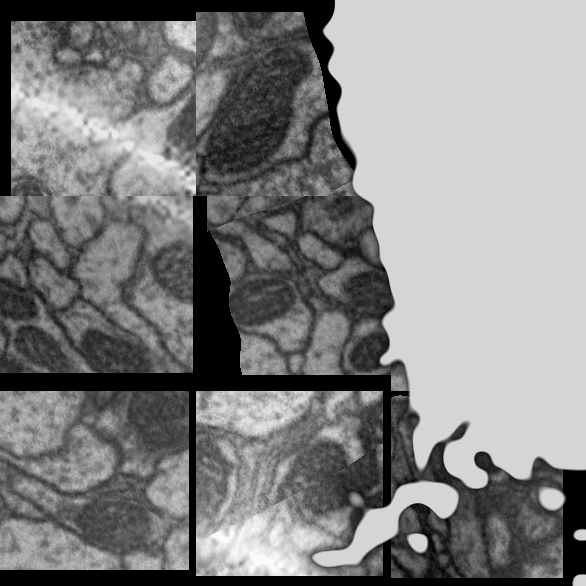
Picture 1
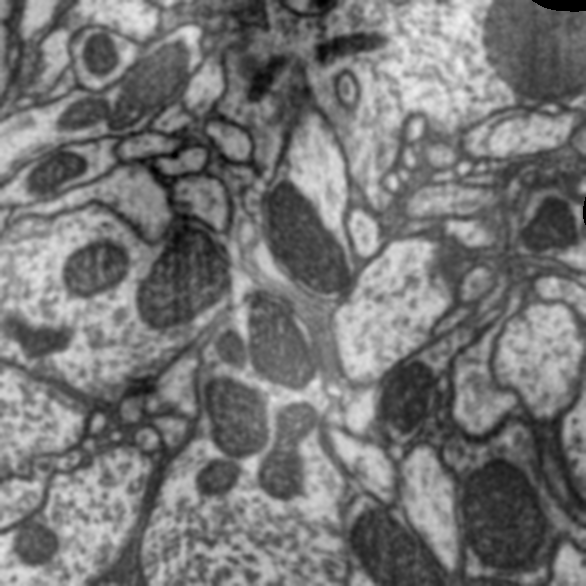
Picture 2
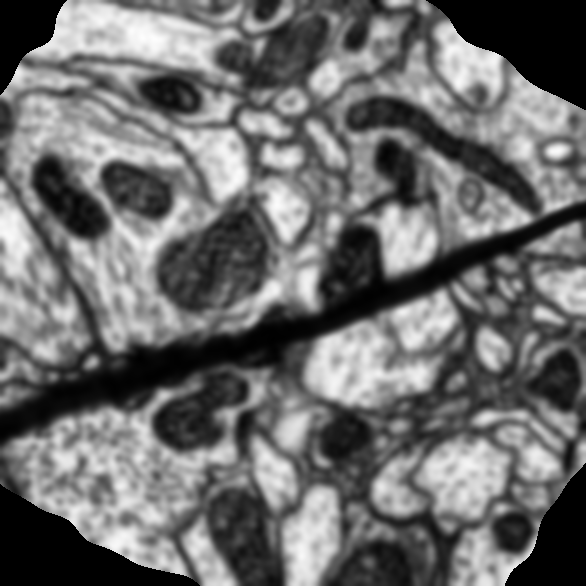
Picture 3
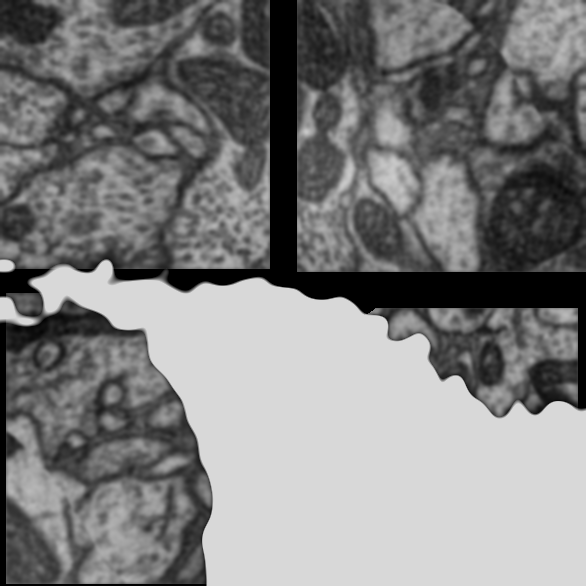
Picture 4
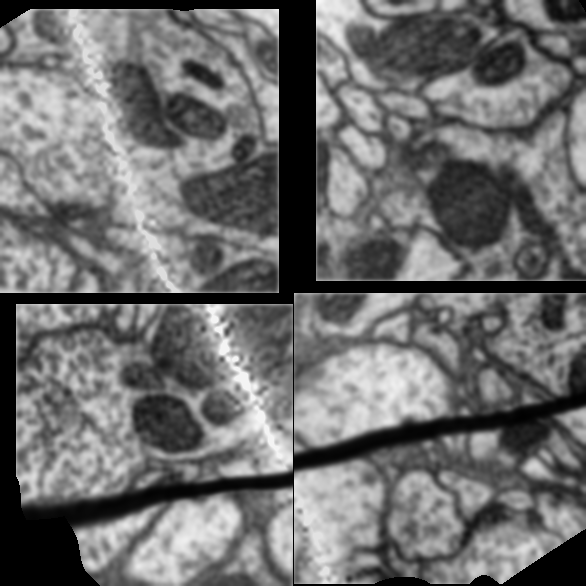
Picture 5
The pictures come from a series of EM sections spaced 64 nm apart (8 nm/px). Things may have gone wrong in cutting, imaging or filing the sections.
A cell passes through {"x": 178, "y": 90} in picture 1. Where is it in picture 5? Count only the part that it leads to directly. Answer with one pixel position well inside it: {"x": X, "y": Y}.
{"x": 398, "y": 327}

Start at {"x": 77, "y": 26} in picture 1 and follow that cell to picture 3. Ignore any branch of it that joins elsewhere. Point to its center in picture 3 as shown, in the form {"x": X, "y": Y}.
{"x": 504, "y": 262}

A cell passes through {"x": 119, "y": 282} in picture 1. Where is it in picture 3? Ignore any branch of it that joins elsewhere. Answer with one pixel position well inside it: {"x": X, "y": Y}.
{"x": 221, "y": 157}

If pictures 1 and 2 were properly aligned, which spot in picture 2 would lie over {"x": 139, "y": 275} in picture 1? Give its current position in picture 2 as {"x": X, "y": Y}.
{"x": 112, "y": 226}

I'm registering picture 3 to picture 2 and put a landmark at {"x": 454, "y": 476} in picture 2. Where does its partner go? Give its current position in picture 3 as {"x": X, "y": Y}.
{"x": 348, "y": 523}

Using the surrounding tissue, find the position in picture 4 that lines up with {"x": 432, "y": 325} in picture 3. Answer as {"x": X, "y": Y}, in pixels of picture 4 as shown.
{"x": 143, "y": 517}

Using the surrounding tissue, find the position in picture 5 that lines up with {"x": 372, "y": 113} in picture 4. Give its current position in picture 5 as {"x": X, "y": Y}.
{"x": 248, "y": 447}

